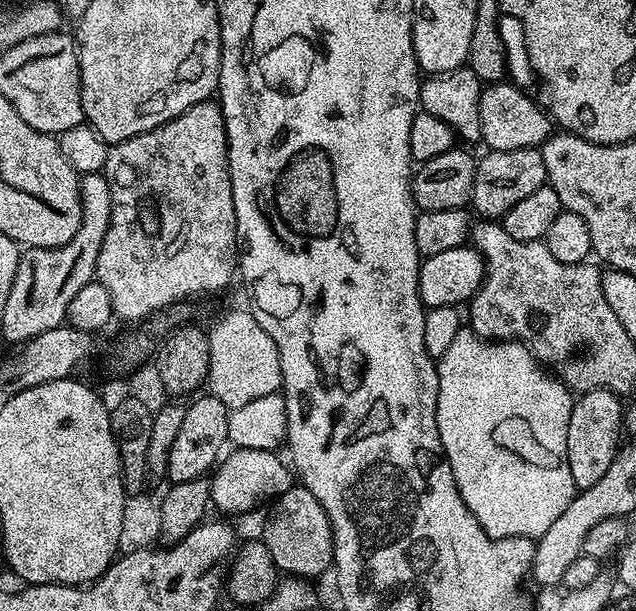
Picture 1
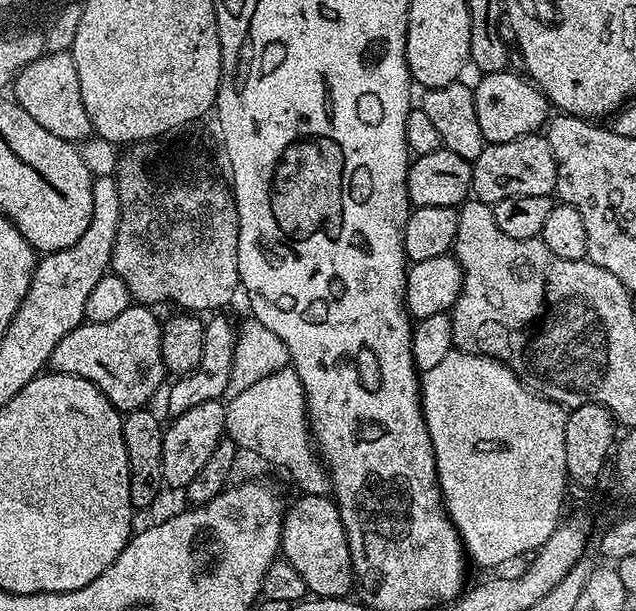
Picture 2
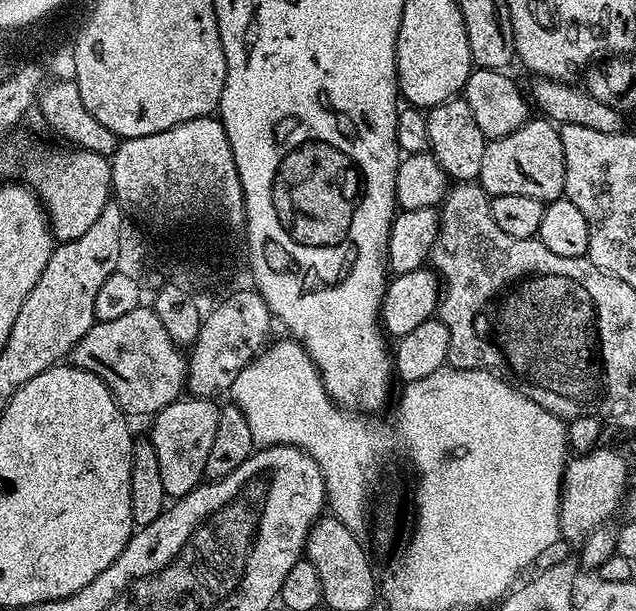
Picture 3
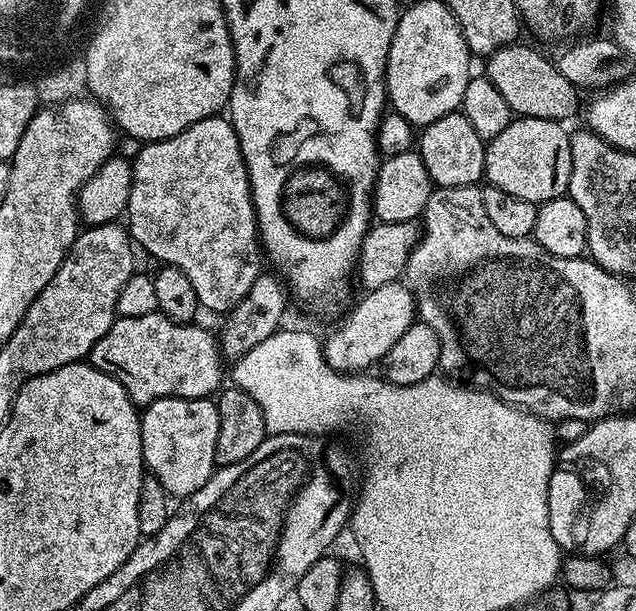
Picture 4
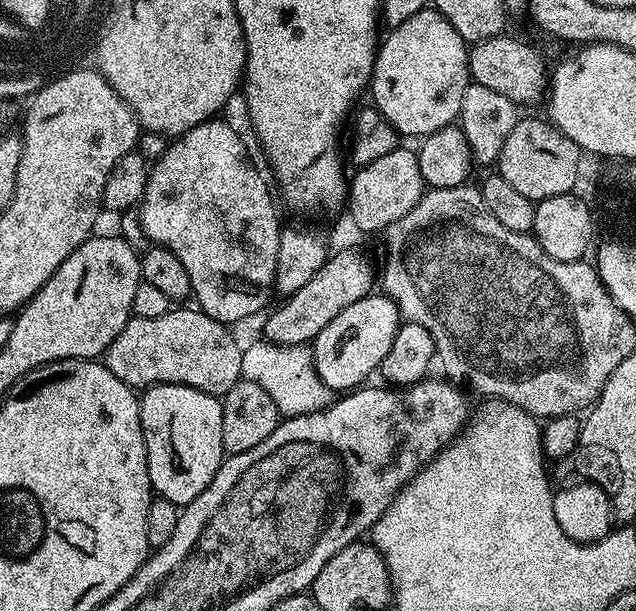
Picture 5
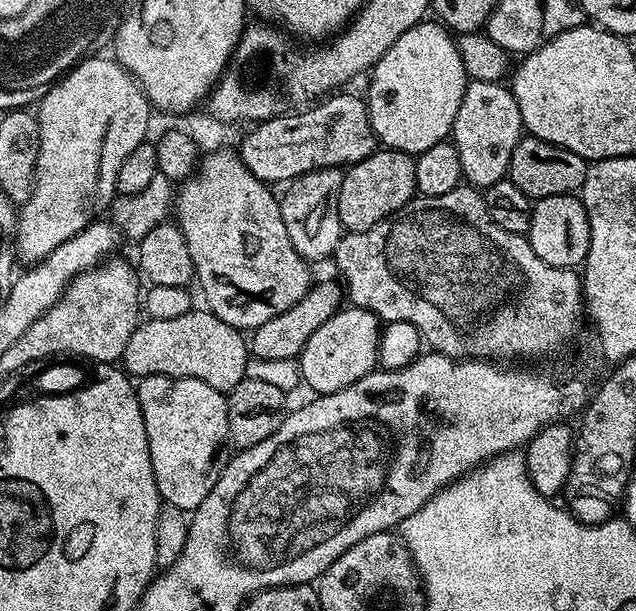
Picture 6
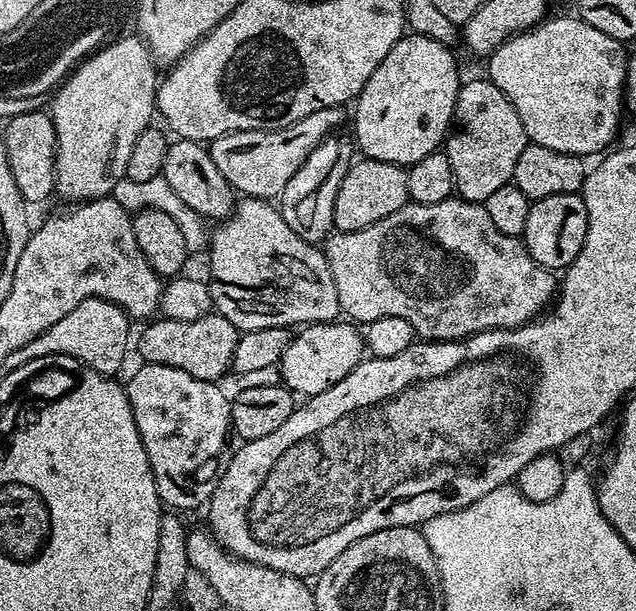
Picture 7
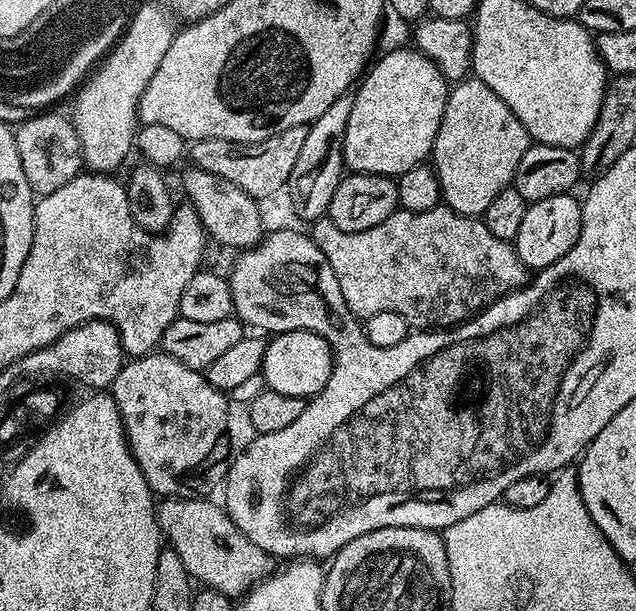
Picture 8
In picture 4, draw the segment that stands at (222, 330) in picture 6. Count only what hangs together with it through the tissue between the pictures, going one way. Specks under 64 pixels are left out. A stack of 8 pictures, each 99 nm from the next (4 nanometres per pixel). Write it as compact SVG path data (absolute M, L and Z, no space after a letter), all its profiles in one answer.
M159 310L142 314L142 318L119 317L94 342L90 362L120 383L137 406L147 406L167 396L207 400L221 391L226 364L224 368L219 339L198 325L176 324Z

